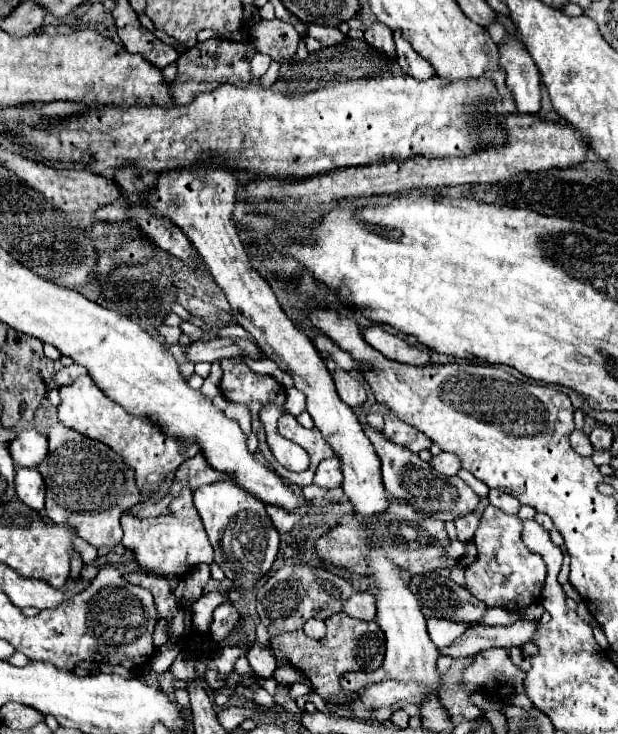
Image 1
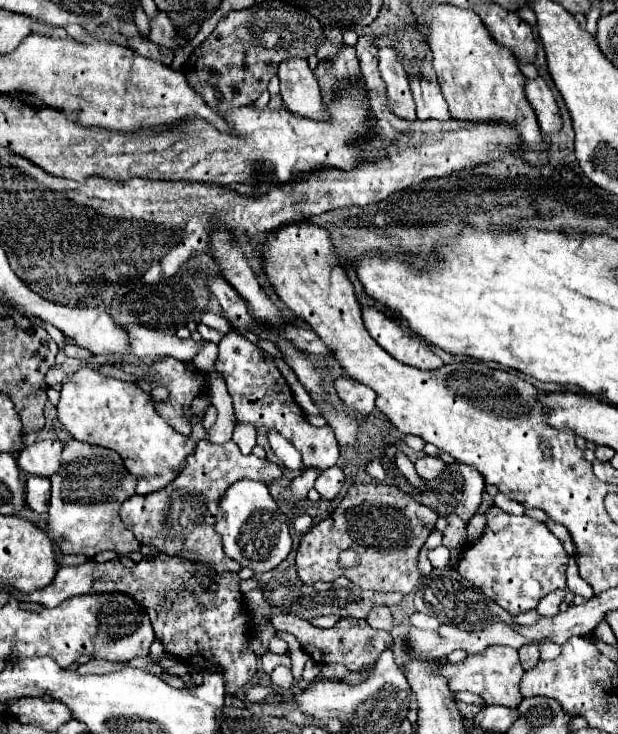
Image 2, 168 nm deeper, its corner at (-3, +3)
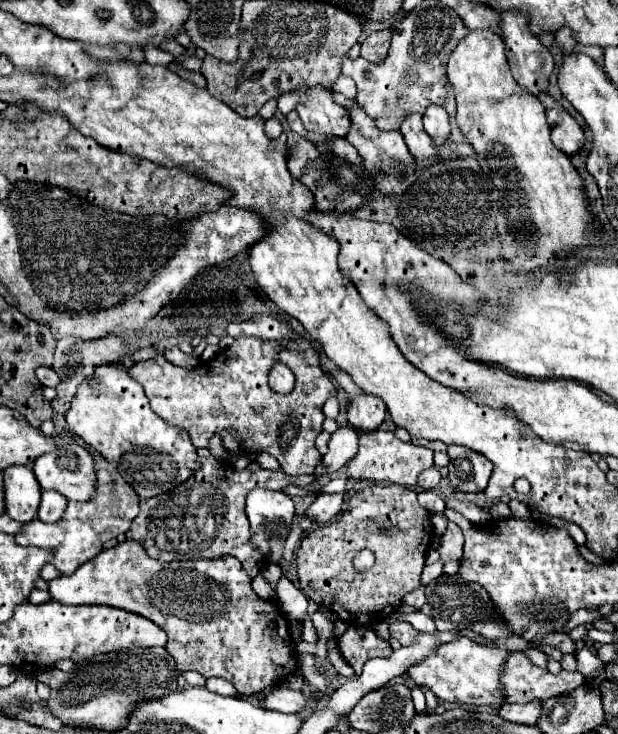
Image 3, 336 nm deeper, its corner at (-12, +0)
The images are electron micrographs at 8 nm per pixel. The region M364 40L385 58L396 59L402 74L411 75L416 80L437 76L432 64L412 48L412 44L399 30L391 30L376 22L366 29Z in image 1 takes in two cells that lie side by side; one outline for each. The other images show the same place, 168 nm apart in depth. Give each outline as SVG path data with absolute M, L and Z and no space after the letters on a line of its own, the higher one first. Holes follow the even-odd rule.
M376 22L366 29L364 40L370 47L382 53L385 58L395 60L397 58L395 42L393 42L393 30Z
M393 30L393 42L395 42L396 60L402 74L411 75L416 80L427 80L437 76L432 64L412 48L403 32Z

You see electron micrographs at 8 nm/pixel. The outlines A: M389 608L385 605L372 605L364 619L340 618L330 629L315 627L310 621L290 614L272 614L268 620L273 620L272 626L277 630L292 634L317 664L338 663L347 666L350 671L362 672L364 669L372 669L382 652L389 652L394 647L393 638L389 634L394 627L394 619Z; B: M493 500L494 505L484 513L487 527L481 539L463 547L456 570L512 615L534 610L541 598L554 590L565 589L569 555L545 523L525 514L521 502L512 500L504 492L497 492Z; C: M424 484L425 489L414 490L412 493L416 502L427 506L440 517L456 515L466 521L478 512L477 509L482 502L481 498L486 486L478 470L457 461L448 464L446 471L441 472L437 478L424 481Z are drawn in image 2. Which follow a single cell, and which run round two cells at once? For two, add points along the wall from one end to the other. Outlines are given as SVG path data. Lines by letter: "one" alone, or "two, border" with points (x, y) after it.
A: two, border (364, 619), (372, 627), (389, 632)
B: two, border (493, 505), (508, 513), (524, 514)
C: one

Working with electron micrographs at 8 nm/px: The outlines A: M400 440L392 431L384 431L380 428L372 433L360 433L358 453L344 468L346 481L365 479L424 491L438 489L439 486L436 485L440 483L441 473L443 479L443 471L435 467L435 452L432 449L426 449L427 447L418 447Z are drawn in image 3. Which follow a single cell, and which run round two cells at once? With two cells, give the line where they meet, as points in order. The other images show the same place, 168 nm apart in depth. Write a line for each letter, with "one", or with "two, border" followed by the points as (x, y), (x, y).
A: two, border (434, 467), (426, 468), (417, 475), (416, 488)

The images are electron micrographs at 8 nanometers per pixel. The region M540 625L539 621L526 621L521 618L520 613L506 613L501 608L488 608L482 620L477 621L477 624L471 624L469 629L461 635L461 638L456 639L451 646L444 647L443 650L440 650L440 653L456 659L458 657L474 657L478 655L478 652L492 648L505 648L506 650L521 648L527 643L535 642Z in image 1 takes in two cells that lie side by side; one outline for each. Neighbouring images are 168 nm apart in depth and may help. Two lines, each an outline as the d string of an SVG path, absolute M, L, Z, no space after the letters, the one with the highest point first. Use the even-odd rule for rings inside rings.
M488 608L484 614L484 618L477 621L477 624L484 626L508 626L516 623L518 619L521 619L520 613L506 613L501 608Z
M524 618L508 626L471 624L461 638L456 639L451 646L444 647L440 653L456 659L474 657L478 652L492 648L521 648L527 643L535 642L540 625L539 621L526 621Z

